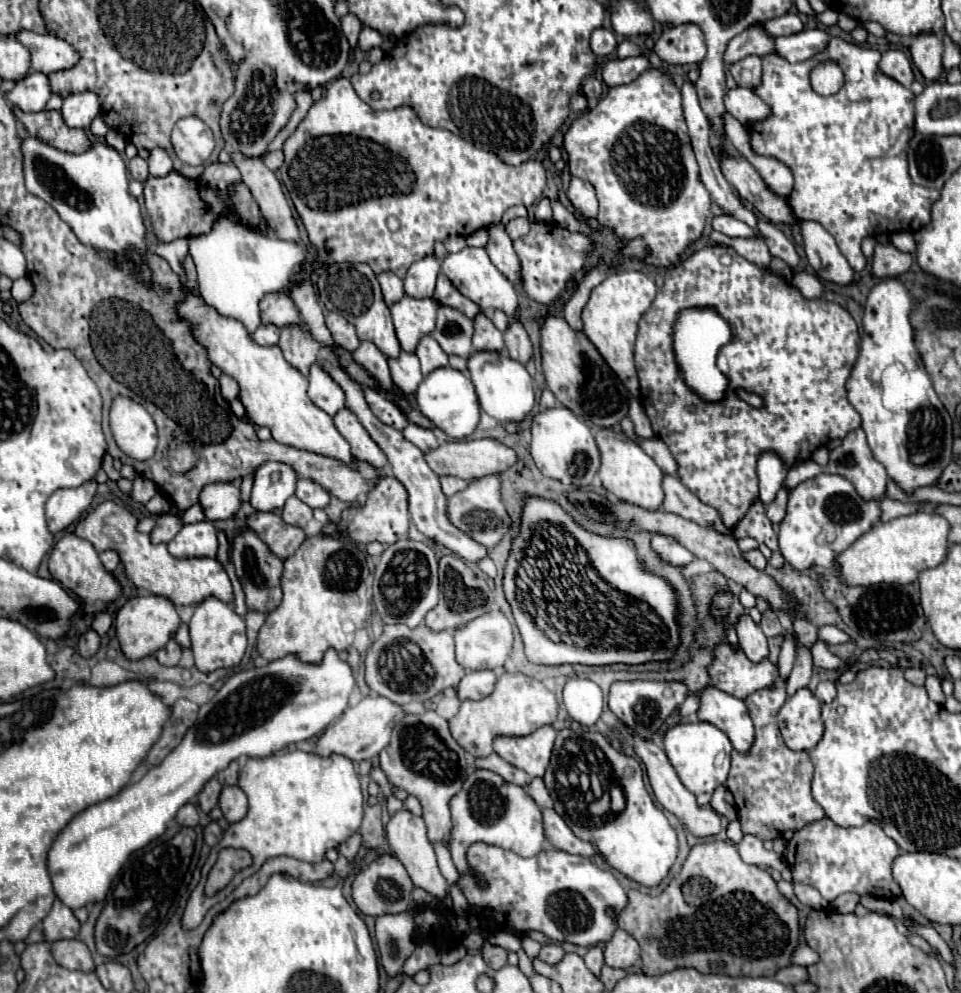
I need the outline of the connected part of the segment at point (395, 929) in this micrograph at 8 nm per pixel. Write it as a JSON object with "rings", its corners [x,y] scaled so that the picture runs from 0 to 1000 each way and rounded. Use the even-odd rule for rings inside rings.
{"rings":[[[430,917],[417,921],[396,921],[390,927],[390,948],[394,968],[405,984],[419,980],[419,970],[432,956],[430,950]]]}

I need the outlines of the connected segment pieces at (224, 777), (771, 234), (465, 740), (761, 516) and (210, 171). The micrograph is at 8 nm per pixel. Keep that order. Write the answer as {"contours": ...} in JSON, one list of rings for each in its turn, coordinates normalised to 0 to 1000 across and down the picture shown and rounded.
{"contours":[[[[242,766],[242,768],[238,768],[238,772],[234,772],[232,776],[226,778],[226,784],[228,784],[230,791],[245,791],[247,780],[249,780],[249,768]]],[[[790,223],[790,233],[792,233],[796,245],[800,247],[802,257],[815,261],[827,273],[829,267],[831,267],[831,257],[829,257],[827,249],[825,249],[823,241],[813,231],[809,231],[806,227],[796,225],[796,223]]],[[[523,678],[515,688],[515,696],[498,706],[482,706],[478,718],[467,726],[471,744],[492,762],[507,762],[513,758],[515,740],[548,740],[580,724],[578,700],[559,684],[544,678]]],[[[790,501],[781,507],[777,520],[774,520],[765,531],[765,541],[784,541],[790,547],[796,547],[802,555],[809,553],[809,539],[802,533],[802,525],[796,519],[796,511]]],[[[220,164],[213,168],[209,180],[220,186],[222,190],[226,190],[230,196],[234,196],[234,190],[240,184],[249,184],[251,182],[251,174],[242,164]]]]}

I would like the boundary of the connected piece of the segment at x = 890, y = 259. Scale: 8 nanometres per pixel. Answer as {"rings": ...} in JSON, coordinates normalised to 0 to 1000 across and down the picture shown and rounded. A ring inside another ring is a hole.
{"rings":[[[913,247],[908,257],[908,277],[911,279],[933,279],[946,273],[950,265],[948,255],[940,255],[929,247]]]}

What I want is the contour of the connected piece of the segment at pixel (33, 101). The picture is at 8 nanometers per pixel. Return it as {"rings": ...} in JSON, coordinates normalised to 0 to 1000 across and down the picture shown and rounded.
{"rings":[[[36,72],[32,76],[28,76],[28,80],[22,80],[5,96],[5,100],[24,112],[45,112],[53,96],[55,94],[53,94],[51,78],[47,74]]]}

